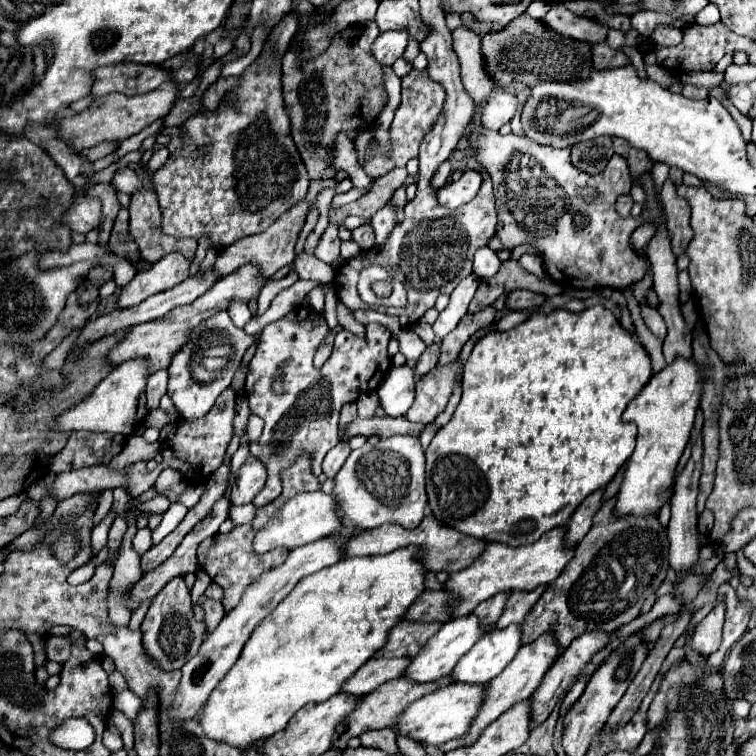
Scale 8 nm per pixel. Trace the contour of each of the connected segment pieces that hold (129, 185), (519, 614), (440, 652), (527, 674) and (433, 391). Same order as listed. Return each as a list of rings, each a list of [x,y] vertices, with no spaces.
[[[129,167],[117,169],[111,183],[117,187],[117,191],[123,191],[127,195],[133,195],[137,189],[141,189],[141,181],[139,181],[137,173],[133,169],[129,169]]]
[[[537,587],[529,593],[511,593],[511,597],[507,599],[507,605],[505,605],[505,611],[503,615],[499,617],[497,621],[497,629],[505,629],[505,625],[519,625],[525,617],[525,613],[529,613],[529,609],[537,603],[537,597],[541,597],[541,593],[545,591],[545,587]]]
[[[475,615],[457,617],[457,619],[443,623],[441,629],[419,649],[417,657],[413,657],[413,661],[407,665],[403,677],[413,683],[433,683],[441,677],[447,677],[451,673],[453,665],[459,661],[459,657],[465,655],[483,635],[485,635],[485,631],[481,627],[481,621]]]
[[[545,633],[541,635],[535,643],[523,645],[517,651],[517,657],[505,667],[505,673],[499,673],[487,687],[485,687],[485,701],[481,703],[481,709],[477,711],[477,717],[473,719],[473,729],[469,729],[469,733],[465,733],[465,737],[461,737],[461,741],[449,741],[449,745],[439,745],[441,753],[449,753],[453,749],[465,747],[465,745],[473,745],[473,741],[477,741],[477,737],[481,735],[481,731],[493,721],[497,719],[503,711],[507,711],[513,703],[525,701],[529,699],[529,695],[539,687],[543,675],[547,673],[547,669],[553,665],[553,659],[557,657],[557,641],[553,637],[553,633]]]
[[[459,361],[447,367],[435,367],[427,375],[423,375],[415,383],[415,403],[407,411],[407,419],[415,423],[431,423],[439,413],[443,413],[453,385],[455,385],[455,375],[459,369]]]

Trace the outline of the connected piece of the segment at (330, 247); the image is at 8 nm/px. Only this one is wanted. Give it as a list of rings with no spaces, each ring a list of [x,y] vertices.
[[[329,225],[327,231],[323,233],[317,249],[315,249],[315,257],[321,259],[323,263],[331,265],[333,261],[339,259],[339,245],[341,245],[341,239],[337,235],[337,225]]]

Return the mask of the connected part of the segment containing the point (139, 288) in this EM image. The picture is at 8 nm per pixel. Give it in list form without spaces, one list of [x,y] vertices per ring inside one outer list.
[[[181,253],[165,255],[161,261],[153,263],[151,269],[139,271],[137,277],[121,291],[117,299],[117,309],[139,305],[147,297],[163,293],[173,285],[179,285],[189,277],[189,265],[191,261],[187,261]]]

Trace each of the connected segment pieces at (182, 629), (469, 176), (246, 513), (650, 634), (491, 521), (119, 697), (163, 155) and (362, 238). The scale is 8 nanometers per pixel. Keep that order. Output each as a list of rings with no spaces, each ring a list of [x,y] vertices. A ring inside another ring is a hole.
[[[175,577],[173,581],[169,581],[169,585],[165,585],[165,589],[161,589],[161,593],[153,599],[143,619],[141,631],[143,631],[143,645],[147,655],[165,669],[181,669],[185,661],[189,661],[189,657],[197,653],[207,633],[207,625],[205,621],[195,619],[191,593],[183,577]]]
[[[465,171],[459,181],[451,181],[437,191],[437,201],[443,207],[455,209],[469,203],[481,187],[481,173],[479,171]]]
[[[249,503],[249,505],[237,505],[237,507],[233,505],[231,511],[229,511],[229,517],[231,517],[231,521],[235,525],[241,525],[241,523],[251,521],[253,515],[255,515],[255,505],[253,503]]]
[[[664,617],[656,619],[650,624],[649,627],[645,629],[645,632],[643,634],[643,640],[645,642],[656,641],[663,627],[664,627]]]
[[[603,305],[589,307],[581,313],[569,313],[565,309],[557,309],[551,315],[533,315],[525,323],[503,331],[503,333],[489,333],[483,339],[477,341],[473,347],[467,363],[465,363],[465,373],[463,373],[463,397],[459,407],[455,409],[451,421],[437,431],[433,437],[431,445],[425,449],[427,455],[427,497],[429,497],[429,507],[433,511],[433,517],[437,517],[445,527],[457,529],[459,533],[465,533],[469,537],[487,541],[487,543],[505,543],[511,547],[521,547],[521,545],[531,545],[537,541],[543,533],[549,529],[555,529],[557,525],[567,525],[571,519],[573,511],[583,503],[583,499],[599,489],[605,489],[617,471],[623,467],[627,457],[635,449],[635,437],[637,437],[637,427],[623,423],[621,415],[627,407],[629,401],[633,401],[643,385],[651,379],[651,361],[647,351],[633,341],[629,333],[623,331],[619,325],[617,317],[605,309]]]
[[[123,689],[123,691],[115,693],[113,707],[119,709],[121,713],[125,713],[129,719],[135,719],[139,713],[139,707],[141,707],[141,699],[137,695],[133,695],[129,689]]]
[[[159,147],[159,149],[153,153],[153,157],[149,159],[149,163],[147,163],[149,171],[157,171],[157,169],[167,161],[167,157],[169,157],[169,149],[167,149],[167,147]]]
[[[363,225],[359,229],[353,229],[353,241],[363,249],[371,249],[375,245],[375,233],[373,233],[373,227],[371,225]]]

